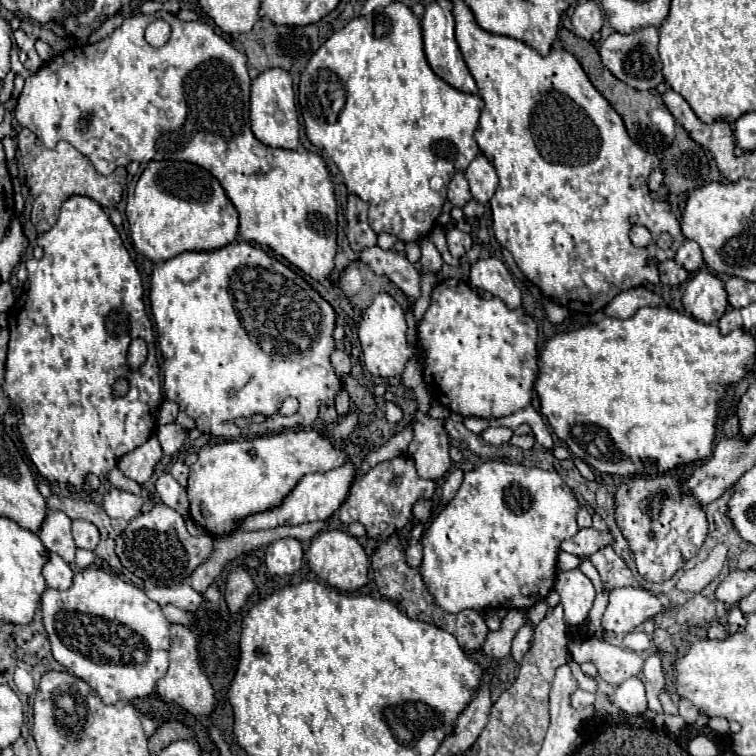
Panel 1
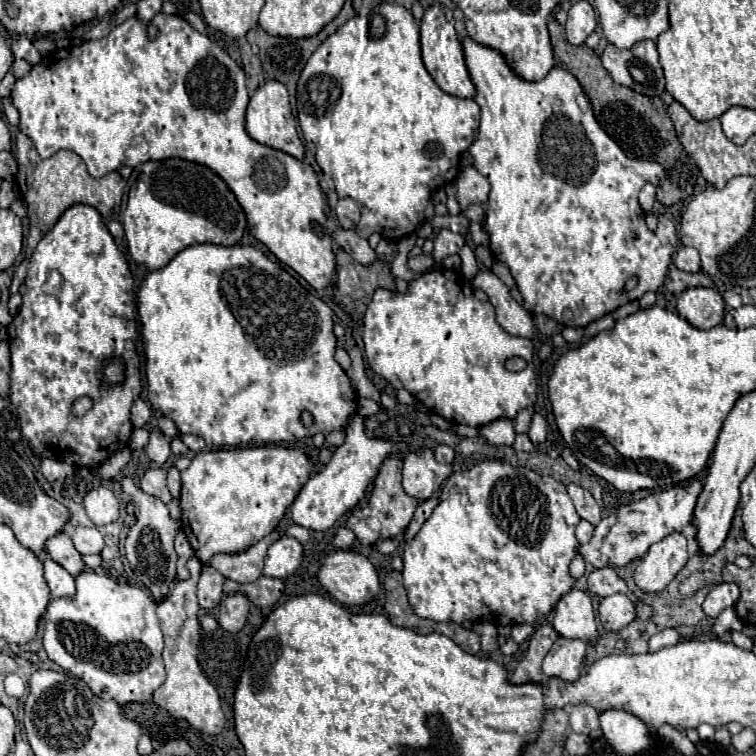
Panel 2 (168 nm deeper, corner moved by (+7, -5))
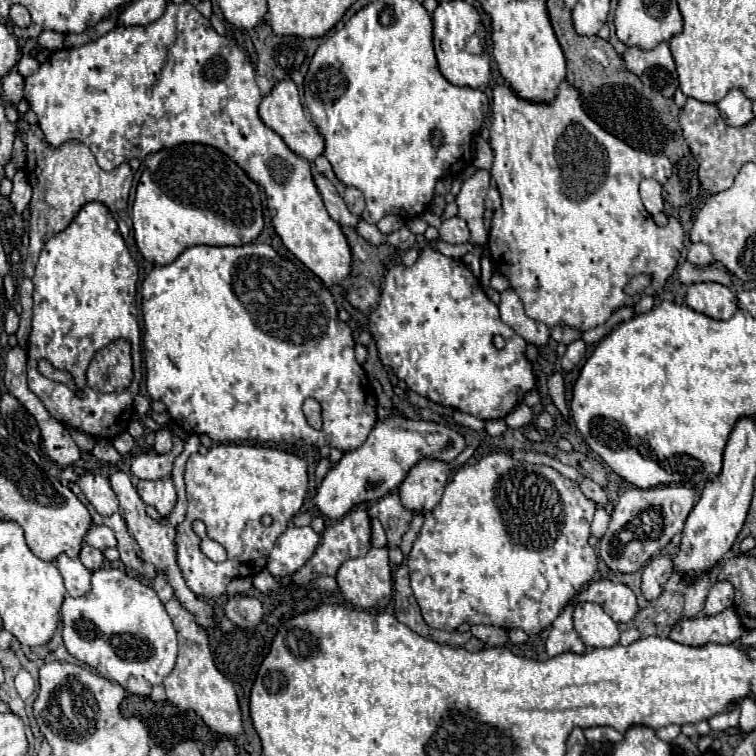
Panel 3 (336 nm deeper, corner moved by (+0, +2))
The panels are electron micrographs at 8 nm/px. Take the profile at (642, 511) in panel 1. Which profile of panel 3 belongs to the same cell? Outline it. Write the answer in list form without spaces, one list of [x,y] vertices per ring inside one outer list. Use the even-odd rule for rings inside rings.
[[[656,554],[642,572],[642,594],[644,594],[644,598],[646,600],[658,598],[672,572],[674,572],[672,556]]]

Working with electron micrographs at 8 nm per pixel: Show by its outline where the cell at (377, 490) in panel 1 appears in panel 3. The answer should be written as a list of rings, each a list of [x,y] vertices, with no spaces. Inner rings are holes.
[[[390,492],[388,496],[380,498],[368,510],[371,519],[377,518],[382,522],[382,528],[388,536],[388,546],[400,546],[400,538],[410,528],[414,512],[402,506],[398,492]]]

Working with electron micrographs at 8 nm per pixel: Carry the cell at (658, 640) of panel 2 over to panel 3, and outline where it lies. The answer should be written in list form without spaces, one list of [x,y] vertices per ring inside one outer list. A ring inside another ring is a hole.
[[[726,608],[724,612],[716,616],[704,616],[704,618],[690,618],[678,622],[672,632],[670,640],[680,642],[680,644],[708,644],[708,642],[718,642],[718,644],[730,644],[736,642],[744,632],[744,626],[736,614],[734,608]]]

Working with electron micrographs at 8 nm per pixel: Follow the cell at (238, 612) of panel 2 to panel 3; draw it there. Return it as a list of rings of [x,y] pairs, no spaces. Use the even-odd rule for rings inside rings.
[[[232,596],[224,606],[226,616],[240,628],[254,628],[262,620],[262,604],[256,596]]]

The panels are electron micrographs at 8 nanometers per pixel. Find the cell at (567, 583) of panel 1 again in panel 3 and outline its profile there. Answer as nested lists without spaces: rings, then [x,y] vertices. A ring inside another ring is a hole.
[[[578,602],[572,612],[572,620],[574,620],[574,630],[578,632],[578,636],[588,648],[618,644],[618,638],[620,638],[618,626],[604,612],[600,604]]]

